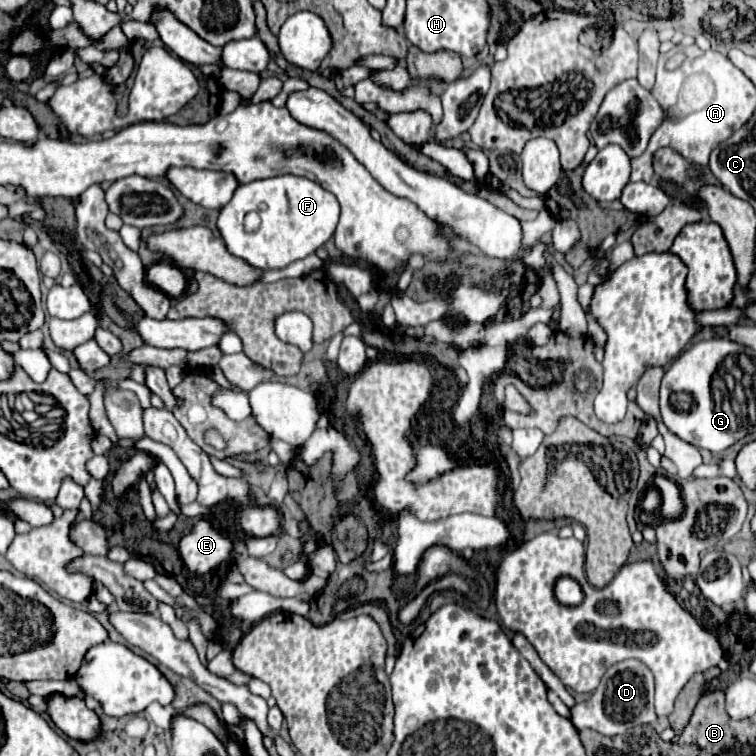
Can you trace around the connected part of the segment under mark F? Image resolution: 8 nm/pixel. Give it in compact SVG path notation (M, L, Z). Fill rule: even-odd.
M278 175L270 179L252 181L240 185L234 191L232 201L220 209L218 215L218 231L226 245L226 249L244 259L248 265L256 269L284 269L292 261L304 259L322 247L334 233L336 221L340 215L340 205L332 193L322 189L316 181L298 175ZM248 211L256 211L262 219L260 231L246 233L244 231L244 215Z

